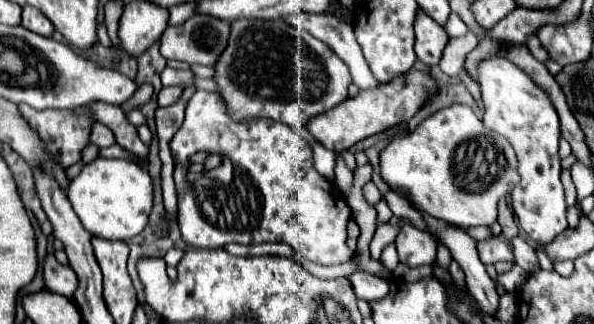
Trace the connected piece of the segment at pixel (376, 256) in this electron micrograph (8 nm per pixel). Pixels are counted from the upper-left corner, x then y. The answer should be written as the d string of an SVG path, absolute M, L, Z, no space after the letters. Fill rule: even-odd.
M401 218L400 222L396 226L390 226L389 223L377 225L375 234L369 246L372 259L377 261L380 259L384 247L394 242L396 233L408 222L409 219Z

